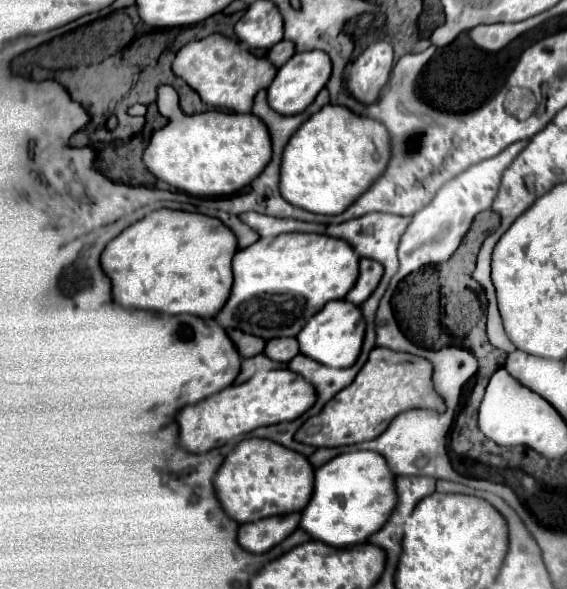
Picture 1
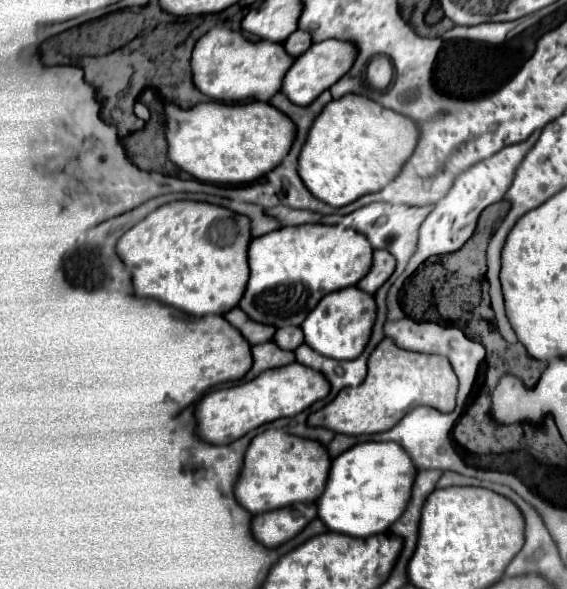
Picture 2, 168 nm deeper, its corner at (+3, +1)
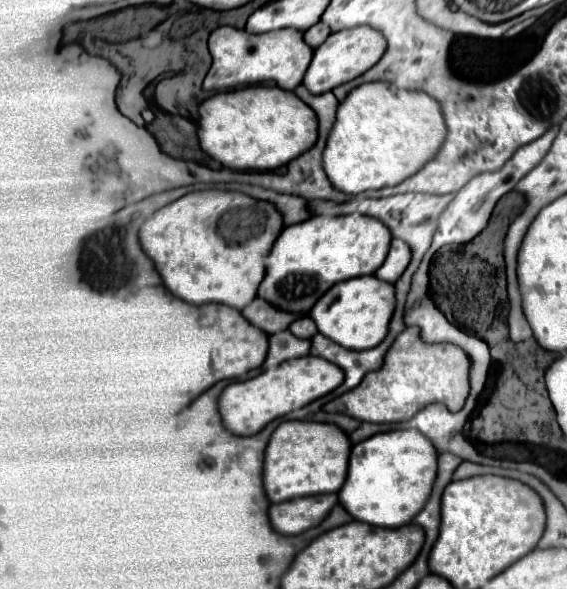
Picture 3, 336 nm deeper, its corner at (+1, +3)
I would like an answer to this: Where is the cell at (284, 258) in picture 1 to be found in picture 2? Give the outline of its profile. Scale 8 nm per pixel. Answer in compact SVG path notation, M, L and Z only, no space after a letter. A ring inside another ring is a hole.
M303 224L279 228L277 232L255 238L249 246L251 278L239 308L253 320L275 328L301 326L305 316L325 294L355 286L369 272L371 262L373 248L365 234L343 228L341 224Z

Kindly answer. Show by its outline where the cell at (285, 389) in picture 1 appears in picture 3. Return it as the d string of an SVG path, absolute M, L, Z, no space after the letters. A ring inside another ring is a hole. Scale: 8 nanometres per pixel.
M303 356L287 360L273 370L265 370L259 376L245 382L231 382L219 396L219 414L225 430L237 436L253 436L265 424L281 418L293 410L307 406L309 402L333 392L343 382L343 370L323 358Z

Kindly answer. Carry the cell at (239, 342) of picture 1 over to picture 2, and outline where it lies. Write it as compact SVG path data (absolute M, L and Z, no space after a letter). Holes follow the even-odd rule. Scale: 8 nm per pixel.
M233 308L231 312L225 314L225 318L249 340L251 346L261 344L261 342L269 342L273 338L273 334L275 334L275 328L273 326L259 324L259 322L251 320L241 308Z

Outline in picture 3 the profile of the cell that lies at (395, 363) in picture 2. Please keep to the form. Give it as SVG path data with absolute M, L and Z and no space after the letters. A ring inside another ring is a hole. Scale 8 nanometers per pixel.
M415 326L405 328L395 338L391 348L387 350L383 366L379 370L369 372L357 388L353 388L353 390L345 392L343 396L331 400L325 406L325 412L341 412L341 414L347 414L355 420L371 422L371 424L393 424L393 422L409 420L417 410L421 410L423 406L433 404L433 402L445 404L451 412L461 410L467 396L469 396L469 360L467 360L465 352L453 344L425 344L419 340L421 340L419 328L415 328Z

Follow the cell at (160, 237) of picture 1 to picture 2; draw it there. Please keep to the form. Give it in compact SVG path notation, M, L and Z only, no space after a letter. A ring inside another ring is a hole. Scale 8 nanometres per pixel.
M177 200L159 206L145 220L127 230L117 242L117 254L133 276L135 292L175 306L191 316L225 314L233 310L249 280L247 252L221 252L213 244L207 244L211 242L205 236L209 226L219 226L219 206Z

